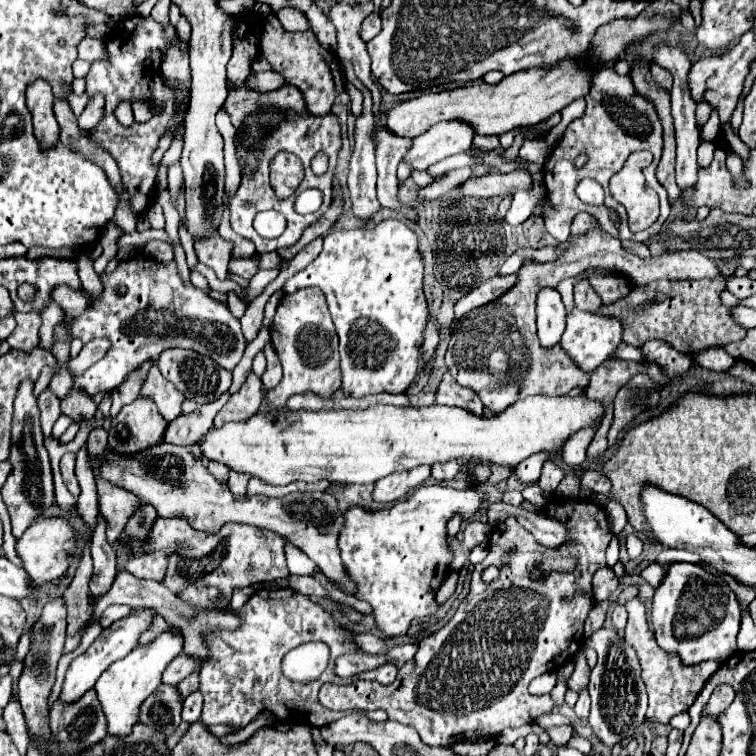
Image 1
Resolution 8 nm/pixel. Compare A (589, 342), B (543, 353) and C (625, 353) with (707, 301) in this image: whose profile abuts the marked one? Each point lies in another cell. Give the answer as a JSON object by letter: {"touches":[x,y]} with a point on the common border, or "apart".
{"A":{"touches":[618,318]},"B":{"touches":[678,279]},"C":{"touches":[632,345]}}

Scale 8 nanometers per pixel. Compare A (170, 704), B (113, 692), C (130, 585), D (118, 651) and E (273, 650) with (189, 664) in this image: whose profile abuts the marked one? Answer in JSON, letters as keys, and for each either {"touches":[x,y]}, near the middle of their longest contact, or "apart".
{"A":{"touches":[169,684]},"B":{"touches":[167,667]},"C":{"touches":[194,655]},"D":"apart","E":{"touches":[205,663]}}

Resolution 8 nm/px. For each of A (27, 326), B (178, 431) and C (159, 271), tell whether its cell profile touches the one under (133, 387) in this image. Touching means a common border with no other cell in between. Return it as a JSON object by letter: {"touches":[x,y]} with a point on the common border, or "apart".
{"A":"apart","B":"apart","C":{"touches":[131,372]}}

